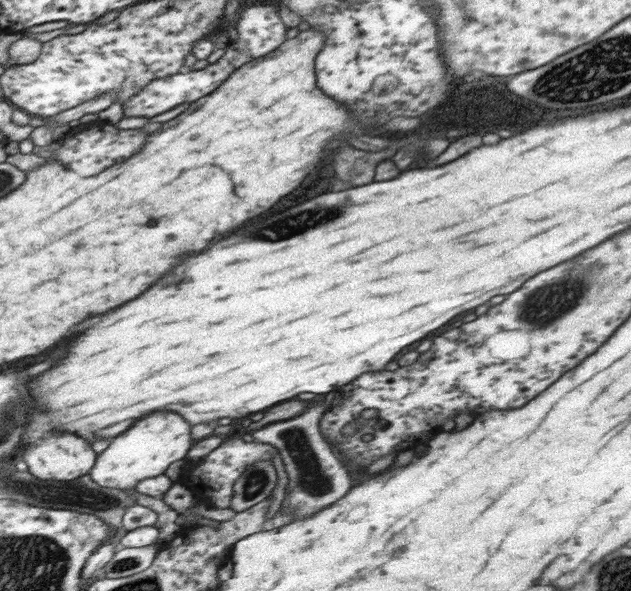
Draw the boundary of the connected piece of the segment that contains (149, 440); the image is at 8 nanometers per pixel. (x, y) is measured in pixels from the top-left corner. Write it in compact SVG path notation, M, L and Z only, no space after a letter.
M158 412L146 420L142 418L130 430L117 436L104 453L97 455L97 463L90 476L100 486L132 490L140 484L140 480L160 476L170 468L170 464L184 460L194 445L190 432L192 426L174 412Z

